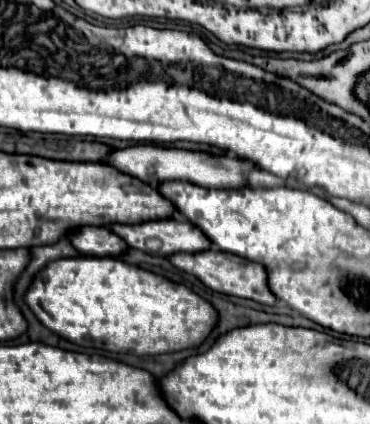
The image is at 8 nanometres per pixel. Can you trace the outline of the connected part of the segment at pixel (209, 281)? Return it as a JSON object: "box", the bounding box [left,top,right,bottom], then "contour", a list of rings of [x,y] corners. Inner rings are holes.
{"box":[168,248,276,306],"contour":[[[208,248],[208,250],[202,250],[202,252],[178,252],[178,254],[168,256],[168,260],[178,270],[196,276],[200,282],[204,282],[204,286],[208,286],[214,292],[230,294],[230,296],[238,296],[238,298],[250,298],[254,302],[268,304],[268,306],[272,306],[276,302],[274,294],[268,290],[266,270],[264,270],[262,264],[256,264],[256,262],[250,262],[250,260],[242,260],[236,254],[220,252],[220,250],[214,250],[214,248]]]}

